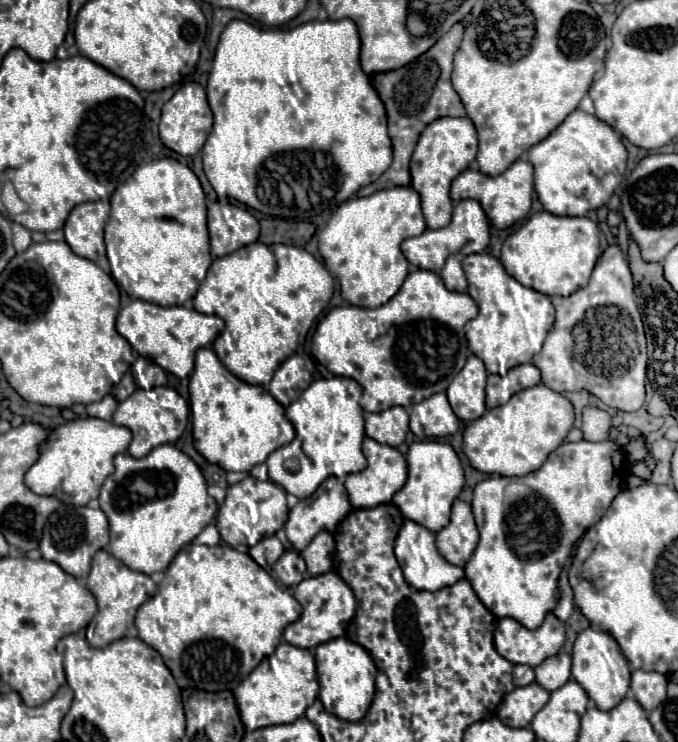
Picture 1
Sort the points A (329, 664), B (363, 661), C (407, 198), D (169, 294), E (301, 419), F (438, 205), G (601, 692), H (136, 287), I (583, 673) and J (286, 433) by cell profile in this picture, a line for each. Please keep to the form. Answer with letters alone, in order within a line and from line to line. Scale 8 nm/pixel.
A B
C
D H
E
F
G I
J

